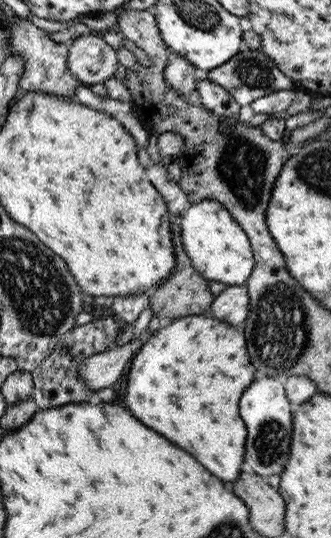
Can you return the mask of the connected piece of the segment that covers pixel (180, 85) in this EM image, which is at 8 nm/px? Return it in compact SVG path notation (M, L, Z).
M173 53L162 70L165 82L191 103L196 102L196 80L203 73L181 55Z

